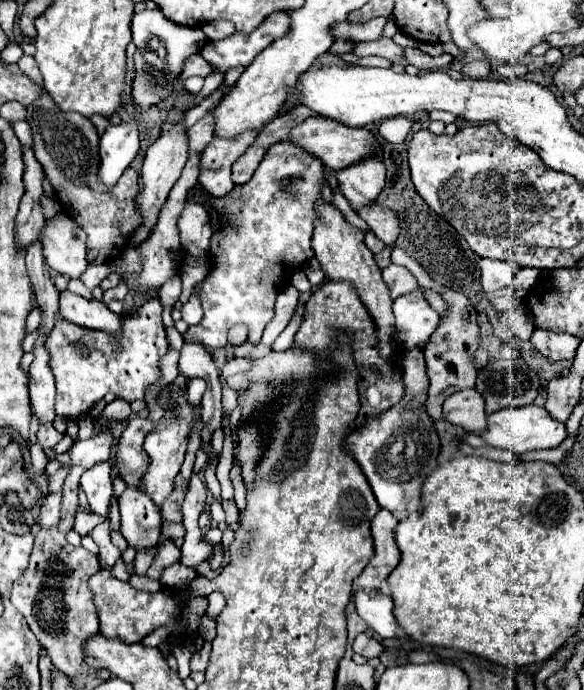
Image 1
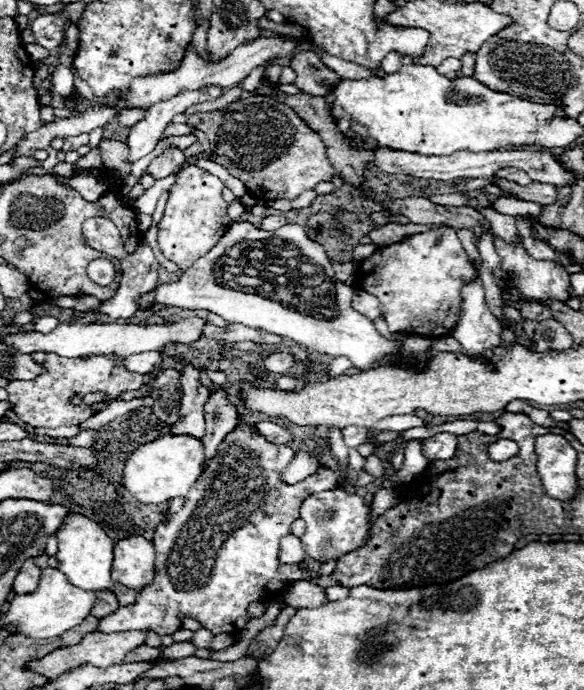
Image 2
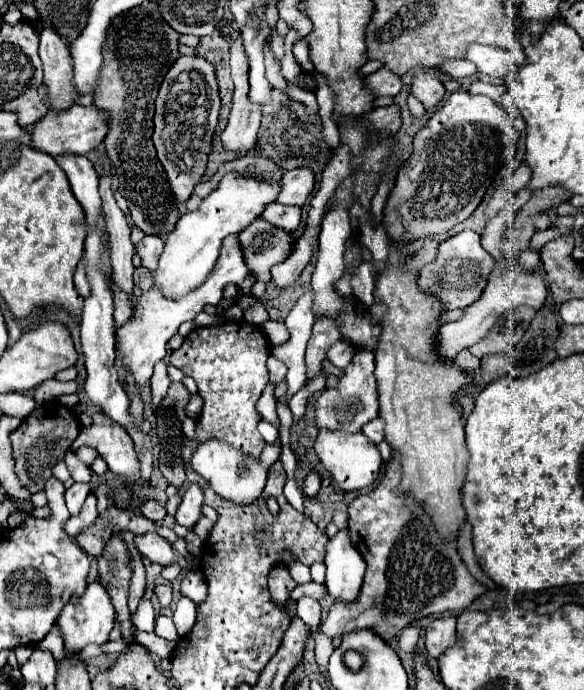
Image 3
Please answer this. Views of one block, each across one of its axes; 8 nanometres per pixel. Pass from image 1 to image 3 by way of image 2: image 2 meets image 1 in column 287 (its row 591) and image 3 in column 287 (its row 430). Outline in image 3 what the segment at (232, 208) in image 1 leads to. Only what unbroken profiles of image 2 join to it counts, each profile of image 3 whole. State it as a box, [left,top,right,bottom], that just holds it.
[238,218,294,282]

